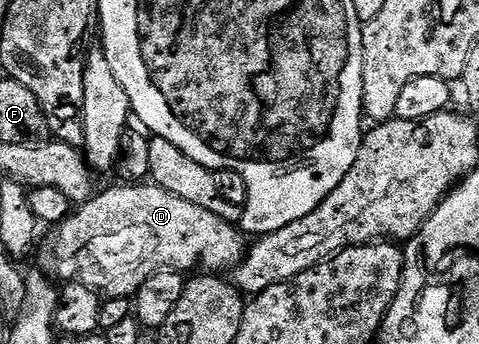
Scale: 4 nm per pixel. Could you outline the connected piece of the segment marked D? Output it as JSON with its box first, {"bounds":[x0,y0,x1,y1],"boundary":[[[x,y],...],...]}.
{"bounds":[52,182,246,297],"boundary":[[[124,182],[121,188],[97,191],[92,199],[79,205],[63,221],[55,225],[52,256],[56,259],[56,272],[64,282],[79,282],[105,297],[131,297],[152,272],[175,270],[185,274],[194,270],[216,270],[240,263],[246,255],[245,233],[231,219],[204,209],[194,202],[168,193],[153,182]]]}

